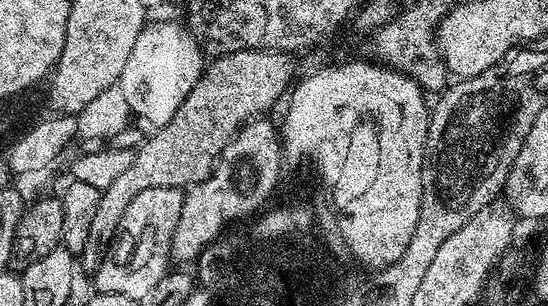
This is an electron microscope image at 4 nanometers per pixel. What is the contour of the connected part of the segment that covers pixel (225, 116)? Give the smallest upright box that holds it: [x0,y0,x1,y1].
[79,50,293,273]

